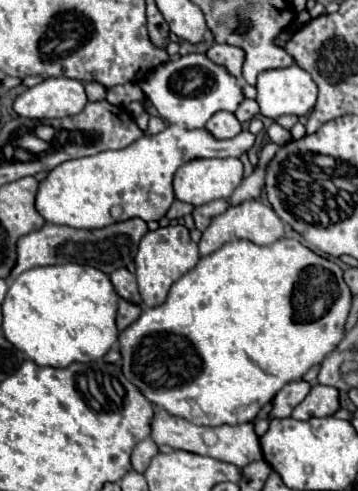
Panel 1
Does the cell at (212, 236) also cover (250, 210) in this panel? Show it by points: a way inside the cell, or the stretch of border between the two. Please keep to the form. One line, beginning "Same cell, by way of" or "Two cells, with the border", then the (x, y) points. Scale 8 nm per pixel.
Same cell, by way of (231, 223)

